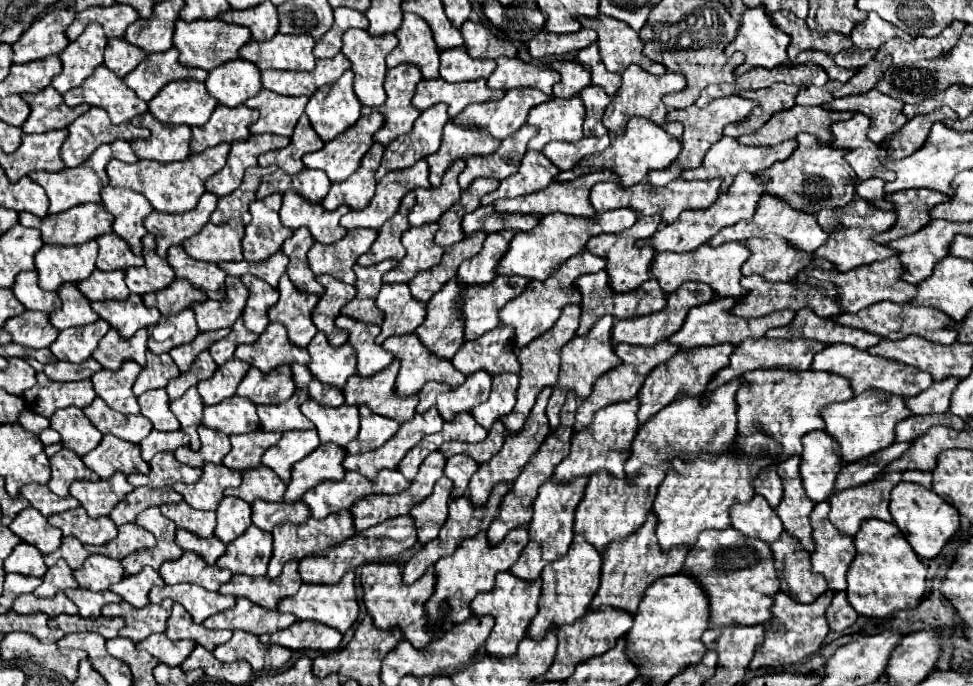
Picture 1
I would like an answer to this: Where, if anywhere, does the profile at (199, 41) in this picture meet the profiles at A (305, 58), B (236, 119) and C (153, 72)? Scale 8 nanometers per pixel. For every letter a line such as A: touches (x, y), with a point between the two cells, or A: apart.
A: touches (242, 46)
B: apart
C: touches (184, 64)

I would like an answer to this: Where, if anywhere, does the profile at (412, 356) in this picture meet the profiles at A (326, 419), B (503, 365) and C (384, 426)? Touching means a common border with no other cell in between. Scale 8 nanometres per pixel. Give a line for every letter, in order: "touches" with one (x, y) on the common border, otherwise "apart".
A: apart
B: touches (457, 369)
C: apart

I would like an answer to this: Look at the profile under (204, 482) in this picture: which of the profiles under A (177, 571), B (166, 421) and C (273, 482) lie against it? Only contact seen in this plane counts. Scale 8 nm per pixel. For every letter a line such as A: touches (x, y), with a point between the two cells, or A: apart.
A: apart
B: apart
C: touches (234, 487)

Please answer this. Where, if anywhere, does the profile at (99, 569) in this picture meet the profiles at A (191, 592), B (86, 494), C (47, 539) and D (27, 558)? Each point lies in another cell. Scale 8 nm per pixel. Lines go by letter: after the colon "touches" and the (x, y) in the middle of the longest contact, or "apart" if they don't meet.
A: apart
B: apart
C: apart
D: apart

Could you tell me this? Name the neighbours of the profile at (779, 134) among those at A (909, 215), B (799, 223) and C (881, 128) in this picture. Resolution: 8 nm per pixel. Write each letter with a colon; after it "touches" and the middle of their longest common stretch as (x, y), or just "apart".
A: apart
B: apart
C: touches (836, 111)

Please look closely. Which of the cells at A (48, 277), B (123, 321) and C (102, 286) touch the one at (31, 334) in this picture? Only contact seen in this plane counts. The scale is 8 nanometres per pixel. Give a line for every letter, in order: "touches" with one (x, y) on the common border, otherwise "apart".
A: apart
B: apart
C: apart

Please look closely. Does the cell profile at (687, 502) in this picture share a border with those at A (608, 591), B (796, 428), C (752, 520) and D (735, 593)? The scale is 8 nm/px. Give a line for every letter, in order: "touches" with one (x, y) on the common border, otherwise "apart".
A: touches (656, 537)
B: touches (752, 458)
C: touches (734, 504)
D: touches (706, 530)

